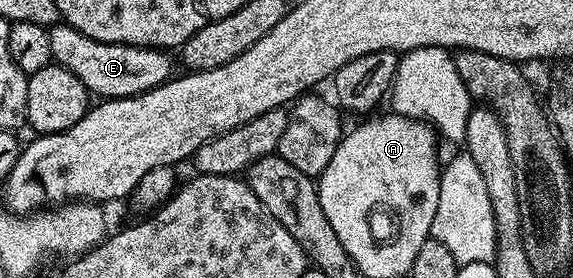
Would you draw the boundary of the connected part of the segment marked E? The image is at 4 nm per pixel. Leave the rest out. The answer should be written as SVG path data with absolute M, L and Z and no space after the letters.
M64 21L56 27L50 27L49 36L53 63L79 77L90 96L100 97L102 100L126 99L132 95L141 95L145 91L155 89L161 83L166 83L174 74L173 63L165 56L168 54L156 47L95 41Z

